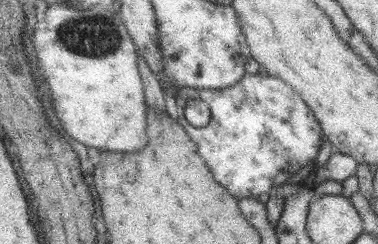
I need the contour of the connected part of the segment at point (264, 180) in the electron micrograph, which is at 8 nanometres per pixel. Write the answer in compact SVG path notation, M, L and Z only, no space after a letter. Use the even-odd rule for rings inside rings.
M258 73L242 76L233 86L222 89L201 89L185 87L175 96L178 108L175 108L177 122L189 132L189 136L198 144L198 154L207 162L210 172L215 172L215 180L231 192L231 196L257 197L269 192L271 187L284 183L293 173L299 172L305 164L314 162L321 144L323 132L315 116L305 105L301 96L274 76L260 76ZM190 98L200 98L209 106L210 120L205 127L195 128L185 118L185 106Z

